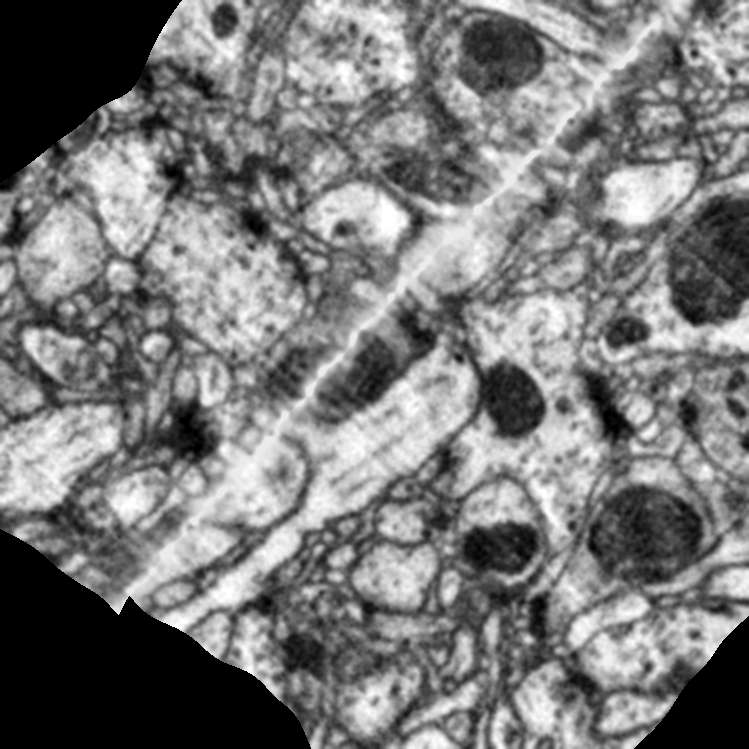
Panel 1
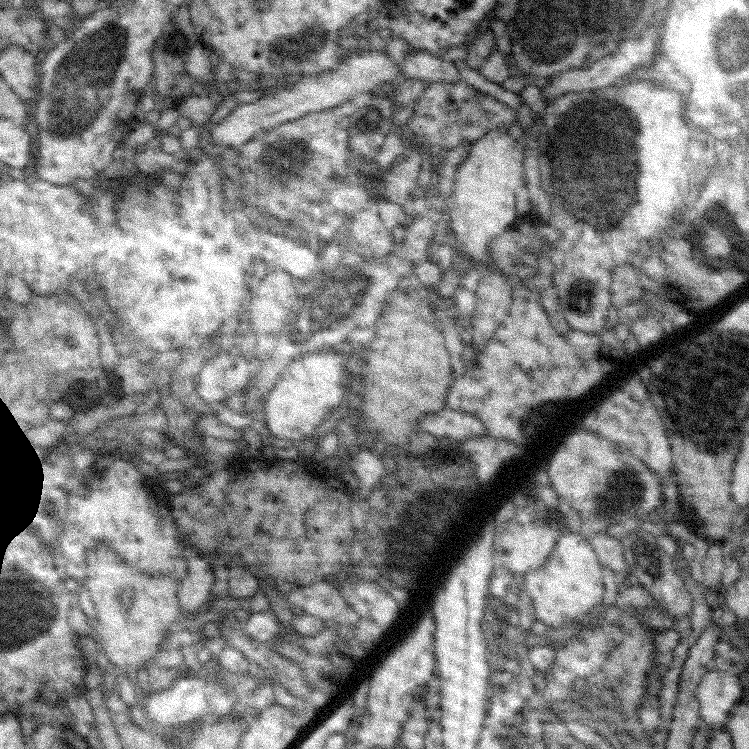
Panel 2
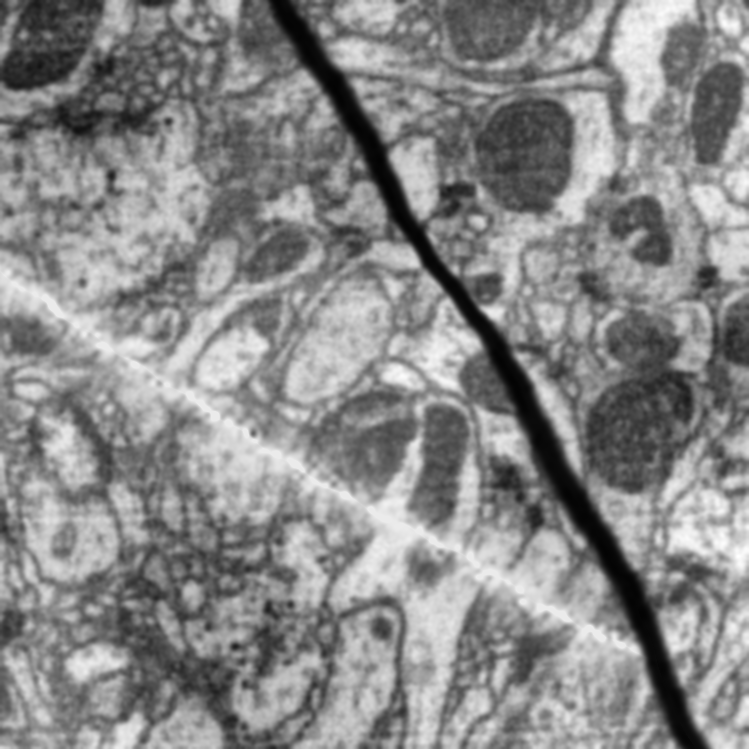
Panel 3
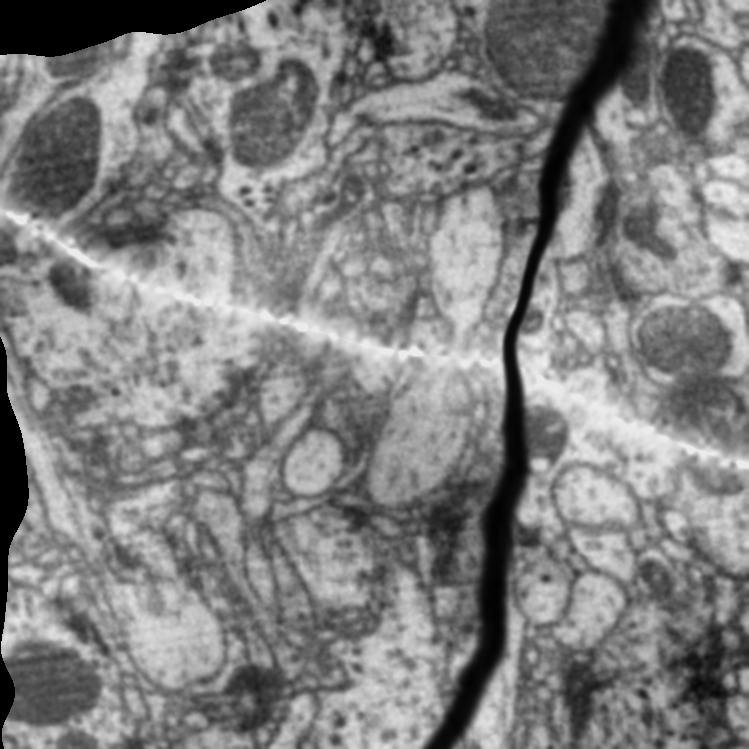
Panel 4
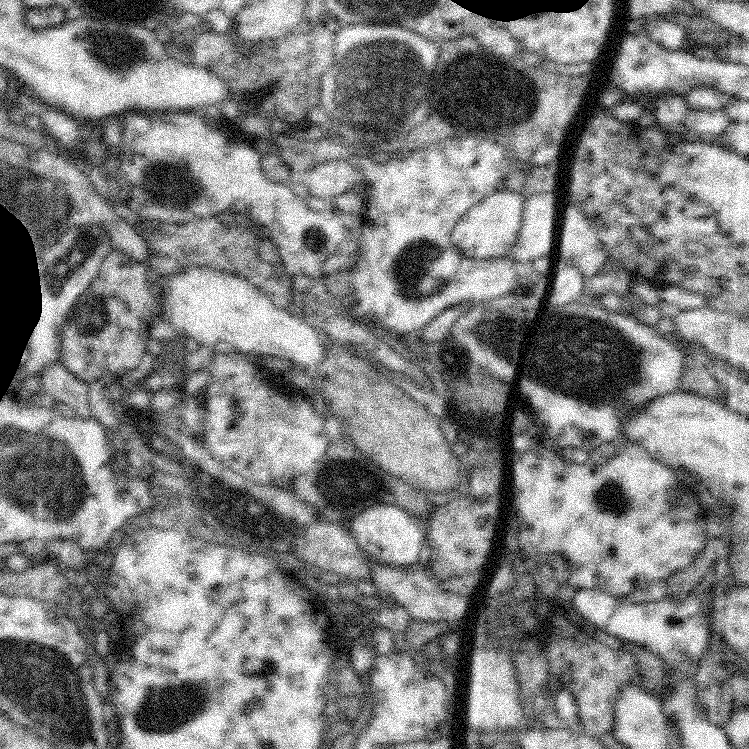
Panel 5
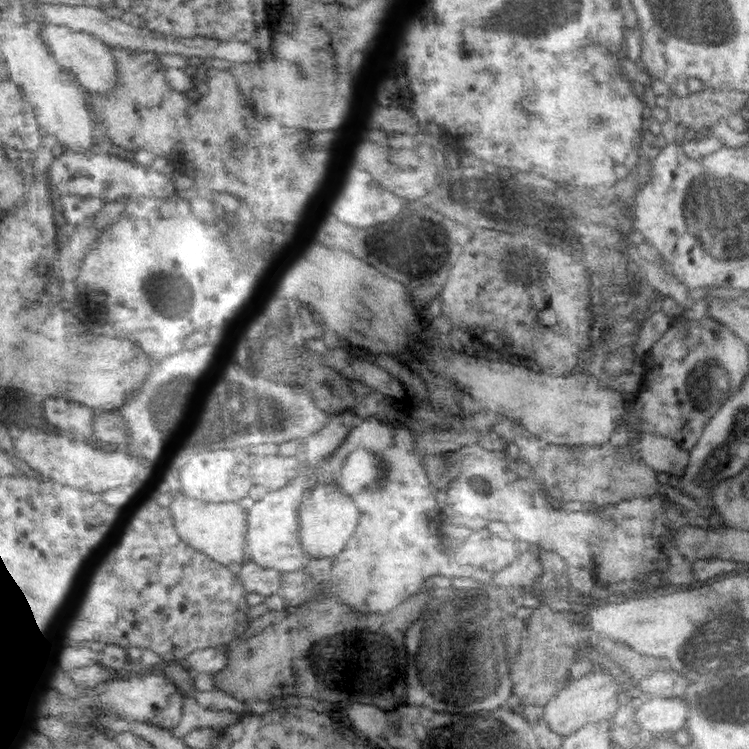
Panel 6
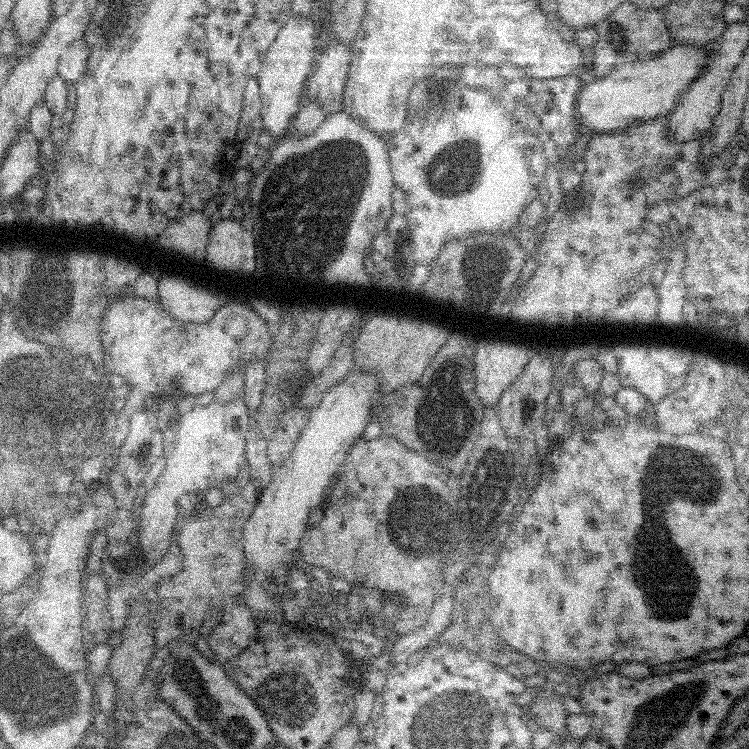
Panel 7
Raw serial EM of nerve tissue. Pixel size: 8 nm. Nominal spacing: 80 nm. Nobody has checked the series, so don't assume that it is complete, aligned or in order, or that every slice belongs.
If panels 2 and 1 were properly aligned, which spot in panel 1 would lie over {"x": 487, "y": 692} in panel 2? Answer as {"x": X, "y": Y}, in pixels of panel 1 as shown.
{"x": 266, "y": 591}

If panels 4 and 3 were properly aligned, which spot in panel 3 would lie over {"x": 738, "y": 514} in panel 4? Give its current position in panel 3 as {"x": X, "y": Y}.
{"x": 636, "y": 516}

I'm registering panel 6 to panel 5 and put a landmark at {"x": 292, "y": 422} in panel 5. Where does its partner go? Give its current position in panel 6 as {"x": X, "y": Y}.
{"x": 482, "y": 303}

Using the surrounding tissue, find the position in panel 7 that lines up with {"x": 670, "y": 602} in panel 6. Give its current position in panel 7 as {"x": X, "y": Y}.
{"x": 72, "y": 639}

